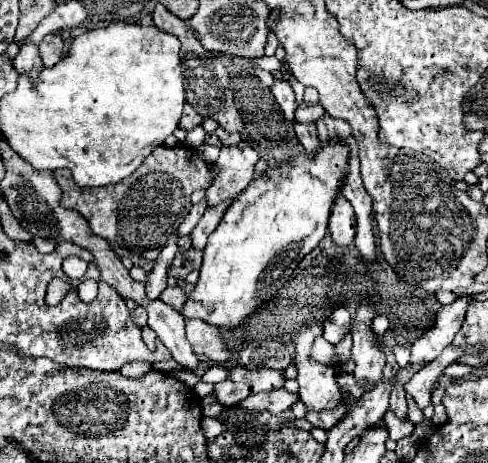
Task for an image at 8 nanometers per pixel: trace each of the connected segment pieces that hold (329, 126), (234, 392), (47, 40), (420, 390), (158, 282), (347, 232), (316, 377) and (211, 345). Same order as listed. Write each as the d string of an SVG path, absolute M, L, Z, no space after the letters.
M326 113L316 121L316 127L318 127L318 139L320 141L326 143L332 139L340 139L352 147L352 153L358 153L356 139L352 137L352 127L344 119L334 119L334 117L328 117L328 113Z
M230 367L228 377L214 385L212 397L222 407L234 407L242 399L284 387L284 373L274 369L260 369L260 371L248 371L244 367Z
M46 35L40 43L40 57L46 67L52 67L62 57L62 37L60 35Z
M452 345L446 347L442 351L440 357L436 357L432 363L428 363L426 367L422 367L408 383L404 383L404 391L406 395L412 397L412 401L418 405L418 409L424 409L430 405L430 397L432 397L432 385L436 383L436 379L442 375L444 367L448 367L450 363L454 363L456 357L462 357L466 353L464 347L454 349Z
M176 235L162 247L158 259L152 265L152 271L148 273L148 281L146 281L146 295L148 299L158 299L158 295L166 289L166 279L168 279L168 267L176 255L178 247L176 247Z
M342 195L336 199L336 203L332 207L328 231L330 231L330 237L332 237L334 245L348 247L354 241L354 235L356 235L354 209Z
M316 321L304 327L298 337L294 339L294 367L298 371L298 385L300 385L300 399L308 409L322 411L322 409L336 409L338 407L338 383L334 379L334 371L330 365L316 361L310 355L312 343L316 337L324 333L322 321Z
M186 319L186 337L196 355L204 355L214 361L226 361L230 357L218 329L200 319Z

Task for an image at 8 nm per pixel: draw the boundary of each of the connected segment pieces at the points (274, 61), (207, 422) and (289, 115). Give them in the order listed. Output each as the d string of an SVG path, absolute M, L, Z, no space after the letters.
M265 55L260 58L255 59L254 62L257 65L257 67L266 71L280 70L280 68L284 64L286 64L285 61L280 61L275 56L268 57Z
M204 417L204 419L202 419L202 429L204 429L204 437L206 437L206 439L214 439L214 437L218 437L218 433L226 431L226 425L222 425L222 423L216 421L216 419Z
M278 79L276 85L272 85L272 93L274 93L274 97L276 97L276 101L284 113L284 119L294 123L294 111L298 107L298 103L294 99L294 91L292 91L290 83L286 83L284 79Z

